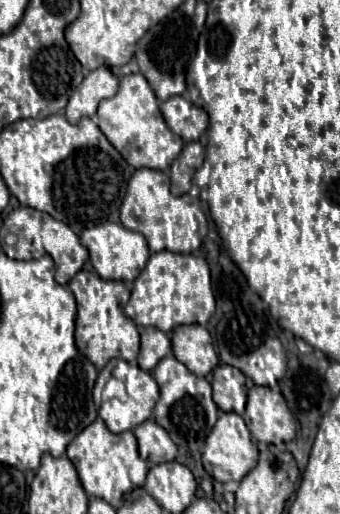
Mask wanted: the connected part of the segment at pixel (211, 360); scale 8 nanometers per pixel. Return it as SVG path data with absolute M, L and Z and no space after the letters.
M200 324L176 326L172 332L174 356L188 366L196 376L206 376L218 364L218 354L212 346L210 332Z

